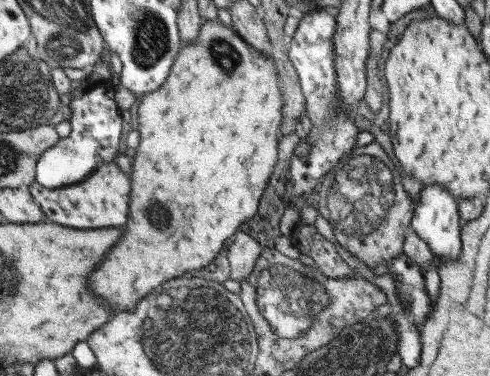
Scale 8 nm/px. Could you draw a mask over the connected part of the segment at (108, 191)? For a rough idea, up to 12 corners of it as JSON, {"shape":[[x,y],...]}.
{"shape":[[104,163],[75,185],[28,188],[49,222],[129,223],[133,174]]}

